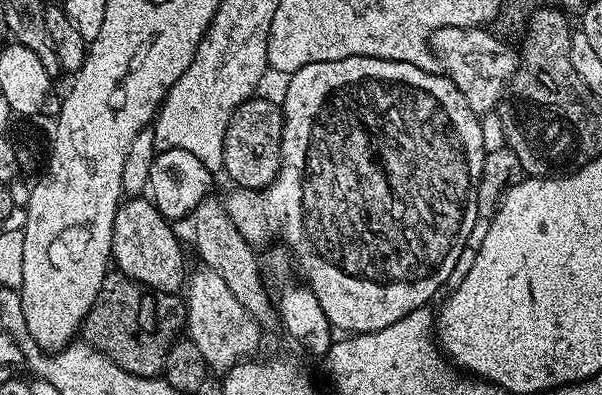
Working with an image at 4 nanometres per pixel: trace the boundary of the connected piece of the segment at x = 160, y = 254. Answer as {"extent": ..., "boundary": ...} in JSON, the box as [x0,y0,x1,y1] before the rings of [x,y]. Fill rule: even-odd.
{"extent":[112,195,186,294],"boundary":[[[141,195],[125,200],[117,209],[112,228],[112,261],[119,272],[144,286],[145,290],[179,294],[186,281],[180,241],[163,217],[165,214],[159,208],[156,210],[146,198]]]}

